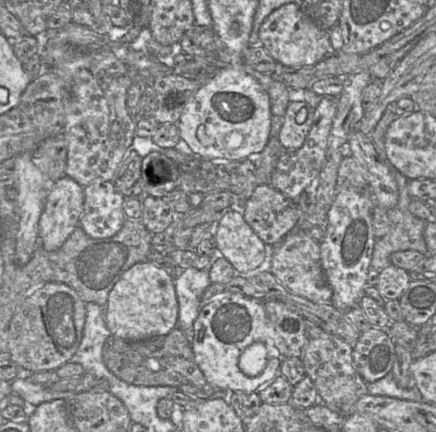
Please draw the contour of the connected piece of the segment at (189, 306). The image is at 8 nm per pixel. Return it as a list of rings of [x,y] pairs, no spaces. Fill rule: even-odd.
[[[186,268],[174,280],[179,313],[177,327],[187,336],[190,343],[194,335],[193,324],[200,308],[204,291],[210,285],[208,270]]]

